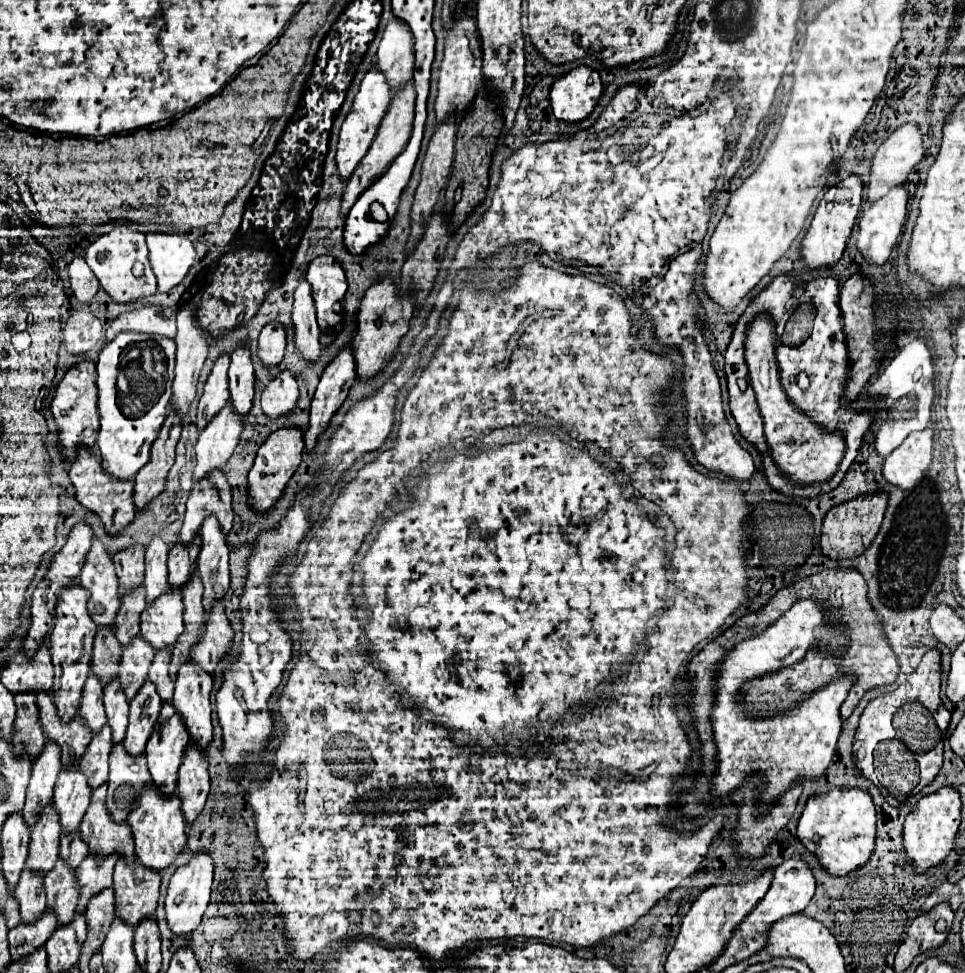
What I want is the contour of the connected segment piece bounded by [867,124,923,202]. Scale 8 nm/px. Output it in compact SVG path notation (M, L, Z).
M905 124L895 130L875 152L871 164L871 180L867 186L867 200L883 198L891 188L905 184L909 172L923 158L923 138L917 126Z

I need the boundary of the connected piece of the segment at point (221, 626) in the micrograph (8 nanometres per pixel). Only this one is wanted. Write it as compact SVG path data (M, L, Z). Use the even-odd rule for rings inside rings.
M223 604L215 606L211 614L205 614L205 634L199 640L199 644L193 646L191 650L191 660L201 666L207 674L217 672L217 664L221 658L231 650L233 642L233 628L225 616Z

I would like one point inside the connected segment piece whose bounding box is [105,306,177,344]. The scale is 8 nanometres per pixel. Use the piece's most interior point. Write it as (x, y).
(149, 320)

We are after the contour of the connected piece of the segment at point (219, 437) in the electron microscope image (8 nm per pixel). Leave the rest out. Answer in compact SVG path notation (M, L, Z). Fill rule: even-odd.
M229 404L211 420L211 426L201 432L199 442L195 446L197 454L197 464L193 468L193 480L203 480L207 478L213 470L221 470L227 460L231 458L239 434L243 430L243 422L231 414Z

